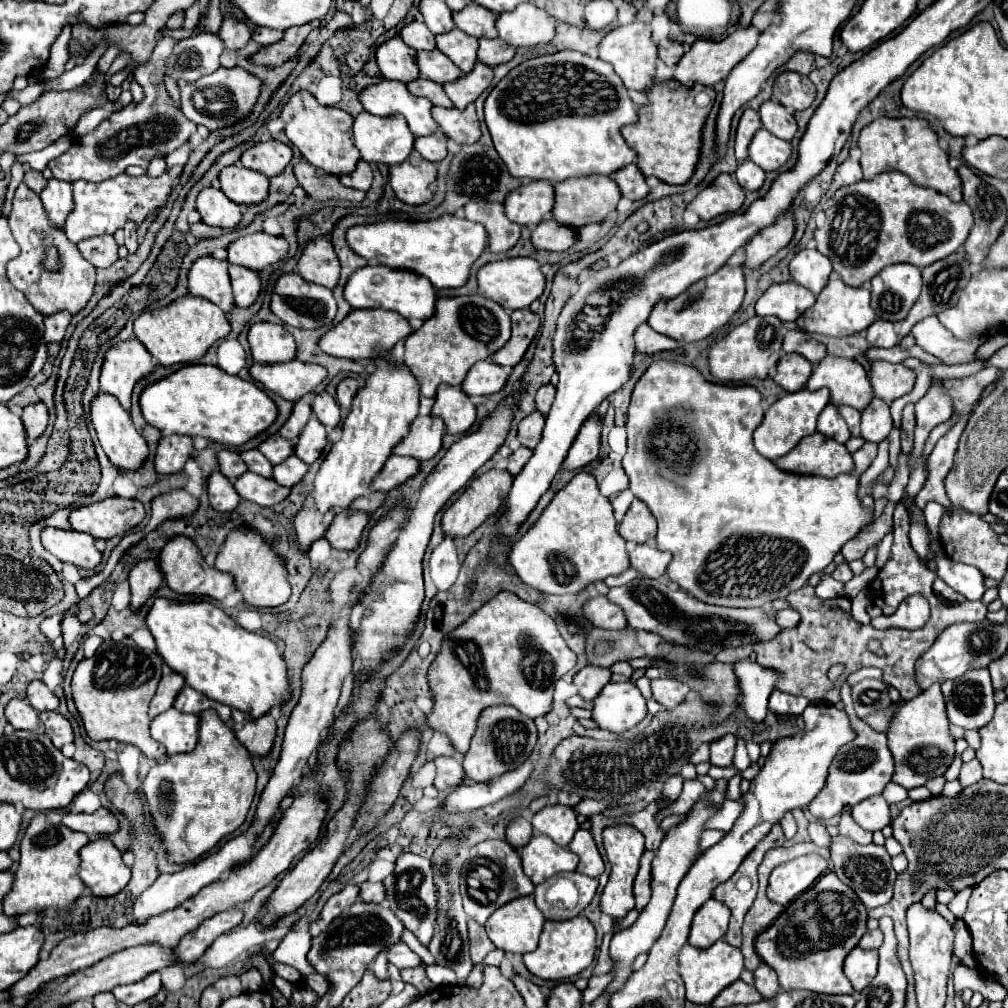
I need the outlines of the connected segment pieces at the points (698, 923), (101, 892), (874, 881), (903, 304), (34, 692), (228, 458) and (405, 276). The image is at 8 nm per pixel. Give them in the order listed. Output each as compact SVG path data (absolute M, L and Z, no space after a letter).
M710 898L694 916L688 944L700 950L710 948L714 942L724 938L728 930L728 920L730 920L728 908L722 902Z
M108 838L86 844L80 850L80 858L82 858L82 862L80 862L80 878L90 888L90 892L94 896L102 896L102 898L114 896L120 890L124 890L126 884L130 882L130 868L124 864L122 852Z
M838 834L832 838L830 844L830 860L834 864L834 874L858 894L858 898L864 902L866 908L878 908L888 904L888 900L892 898L896 872L890 864L890 854L886 852L884 846L876 846L876 844L862 846Z
M892 264L874 276L870 286L876 316L888 322L902 322L920 296L922 276L912 264Z
M34 680L28 684L28 702L38 712L48 712L58 708L58 696L48 690L48 686L40 680Z
M222 450L218 454L218 460L220 460L220 472L230 478L232 482L238 480L244 472L248 472L248 466L244 464L244 460L240 460L240 454L236 452L230 452L230 450Z
M364 266L358 268L346 282L344 298L348 304L358 308L384 308L402 314L404 318L428 320L436 312L436 290L426 276L414 274L410 270L394 270L388 266Z

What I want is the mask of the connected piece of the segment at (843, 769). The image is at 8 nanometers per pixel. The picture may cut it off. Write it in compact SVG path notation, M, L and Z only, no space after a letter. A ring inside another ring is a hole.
M847 681L841 686L840 696L844 703L844 710L848 711L850 722L854 724L854 730L858 736L850 744L840 748L840 752L836 754L836 758L830 766L826 786L808 806L808 810L820 820L830 820L832 816L840 814L842 810L850 810L854 804L858 804L862 800L876 796L876 794L882 794L884 786L890 782L892 772L894 772L894 760L892 760L892 754L886 744L886 734L874 732L870 726L866 726L864 722L858 720L858 716L854 712L851 687Z

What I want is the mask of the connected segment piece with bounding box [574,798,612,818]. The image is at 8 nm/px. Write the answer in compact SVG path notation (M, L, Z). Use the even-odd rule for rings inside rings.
M582 800L574 810L578 812L578 814L584 814L586 818L590 818L590 816L594 816L594 814L602 814L606 808L612 808L610 804L606 804L606 802L598 802L598 800Z

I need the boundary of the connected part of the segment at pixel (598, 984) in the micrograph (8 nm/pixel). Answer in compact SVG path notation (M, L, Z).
M602 974L602 976L592 976L588 988L582 992L584 994L584 1006L590 1006L606 988L608 984L614 980L612 974Z

